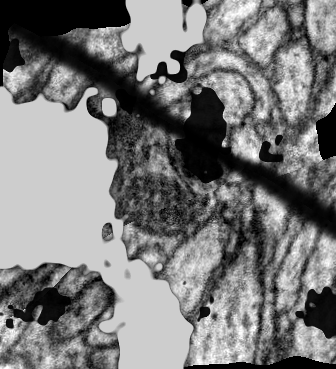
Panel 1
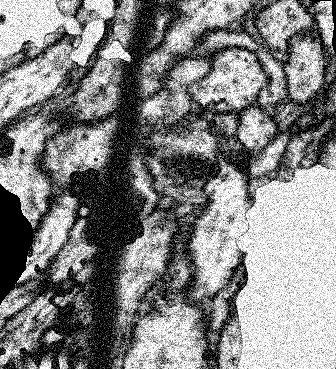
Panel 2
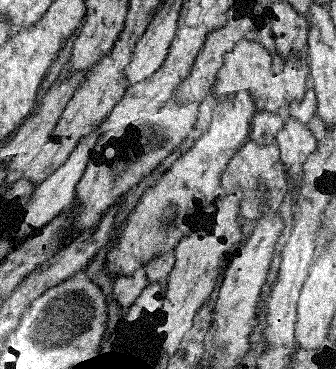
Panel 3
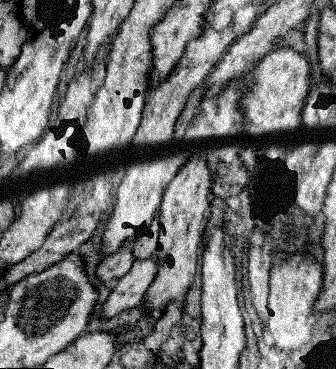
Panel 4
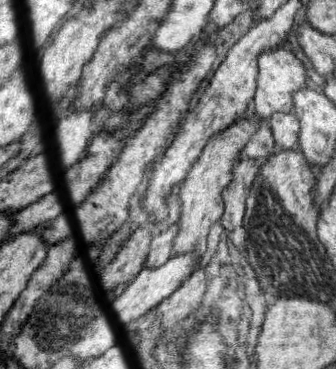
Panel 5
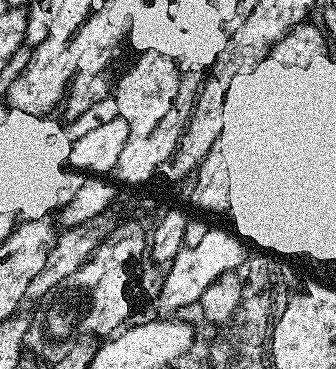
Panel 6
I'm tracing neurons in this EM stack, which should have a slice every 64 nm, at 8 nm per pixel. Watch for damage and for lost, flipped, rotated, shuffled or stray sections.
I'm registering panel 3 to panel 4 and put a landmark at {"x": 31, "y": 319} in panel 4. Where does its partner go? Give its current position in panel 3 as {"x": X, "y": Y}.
{"x": 45, "y": 333}

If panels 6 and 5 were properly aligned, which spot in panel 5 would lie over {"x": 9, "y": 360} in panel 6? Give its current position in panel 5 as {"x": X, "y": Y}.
{"x": 4, "y": 360}

